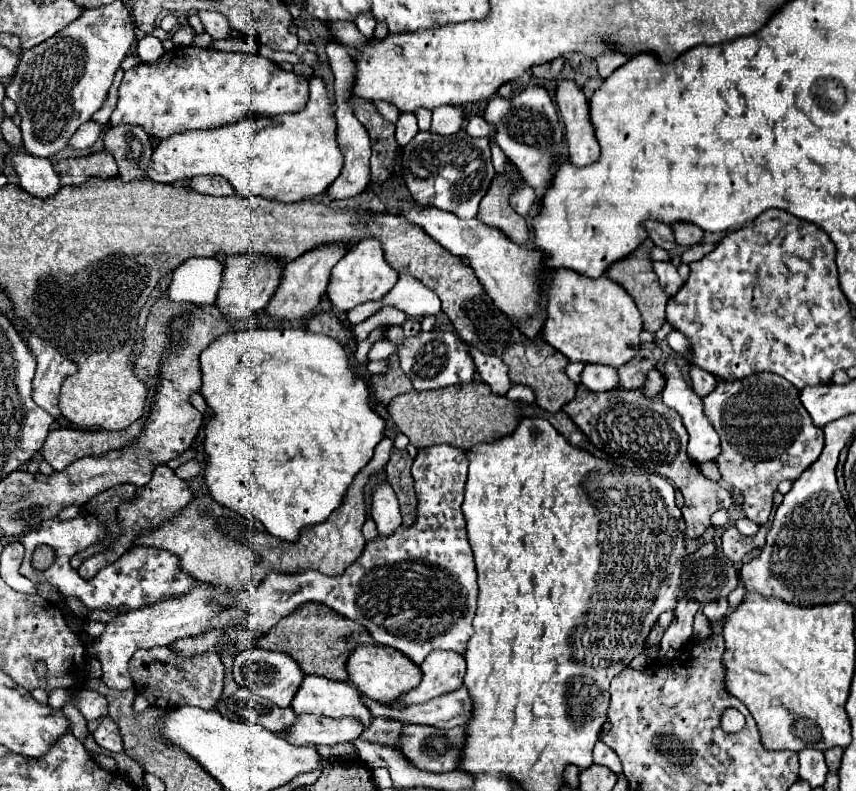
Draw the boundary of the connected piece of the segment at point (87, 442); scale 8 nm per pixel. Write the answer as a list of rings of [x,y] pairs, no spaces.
[[[147,413],[135,421],[133,425],[129,425],[127,429],[121,429],[121,431],[85,431],[85,429],[55,429],[47,435],[43,447],[41,447],[41,453],[43,453],[43,459],[55,469],[55,471],[61,471],[65,469],[67,465],[71,465],[73,461],[81,459],[81,457],[87,457],[87,455],[103,455],[107,451],[113,451],[113,449],[121,449],[121,447],[127,447],[129,443],[133,443],[143,431],[147,423]]]

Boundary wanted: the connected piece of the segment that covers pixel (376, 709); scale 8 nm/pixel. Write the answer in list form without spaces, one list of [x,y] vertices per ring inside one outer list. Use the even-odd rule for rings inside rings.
[[[465,687],[453,691],[451,695],[441,695],[439,699],[431,699],[431,703],[423,703],[419,707],[407,707],[403,715],[391,715],[391,711],[383,711],[381,703],[363,697],[369,711],[375,717],[389,717],[399,719],[403,723],[421,723],[421,725],[435,725],[441,729],[451,729],[455,725],[463,725],[473,715],[473,701]]]

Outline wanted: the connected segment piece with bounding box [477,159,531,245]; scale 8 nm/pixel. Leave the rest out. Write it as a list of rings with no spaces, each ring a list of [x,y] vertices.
[[[507,159],[505,173],[495,175],[495,179],[491,181],[491,187],[483,197],[477,217],[483,223],[501,229],[517,245],[525,245],[531,239],[531,227],[529,227],[527,219],[523,215],[519,215],[509,203],[509,197],[517,189],[519,183],[523,183],[523,177],[519,175],[517,167]]]

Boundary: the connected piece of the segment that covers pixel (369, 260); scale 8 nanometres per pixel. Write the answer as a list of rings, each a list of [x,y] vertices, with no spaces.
[[[365,239],[365,243],[355,245],[331,271],[329,285],[327,285],[327,301],[337,313],[347,313],[349,309],[367,303],[367,301],[379,301],[395,287],[399,279],[399,273],[389,267],[389,263],[383,257],[383,249],[377,239]]]

